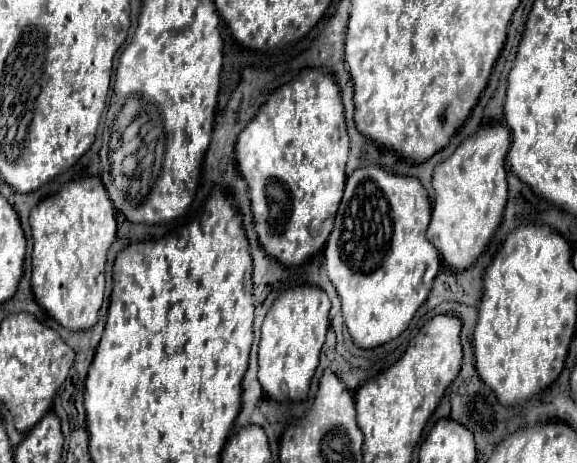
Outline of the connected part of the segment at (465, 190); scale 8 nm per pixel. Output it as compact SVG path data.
M485 125L463 145L459 145L447 161L435 167L435 203L427 237L439 251L441 259L455 271L465 271L475 265L503 221L507 203L505 157L509 145L511 133L507 127Z

